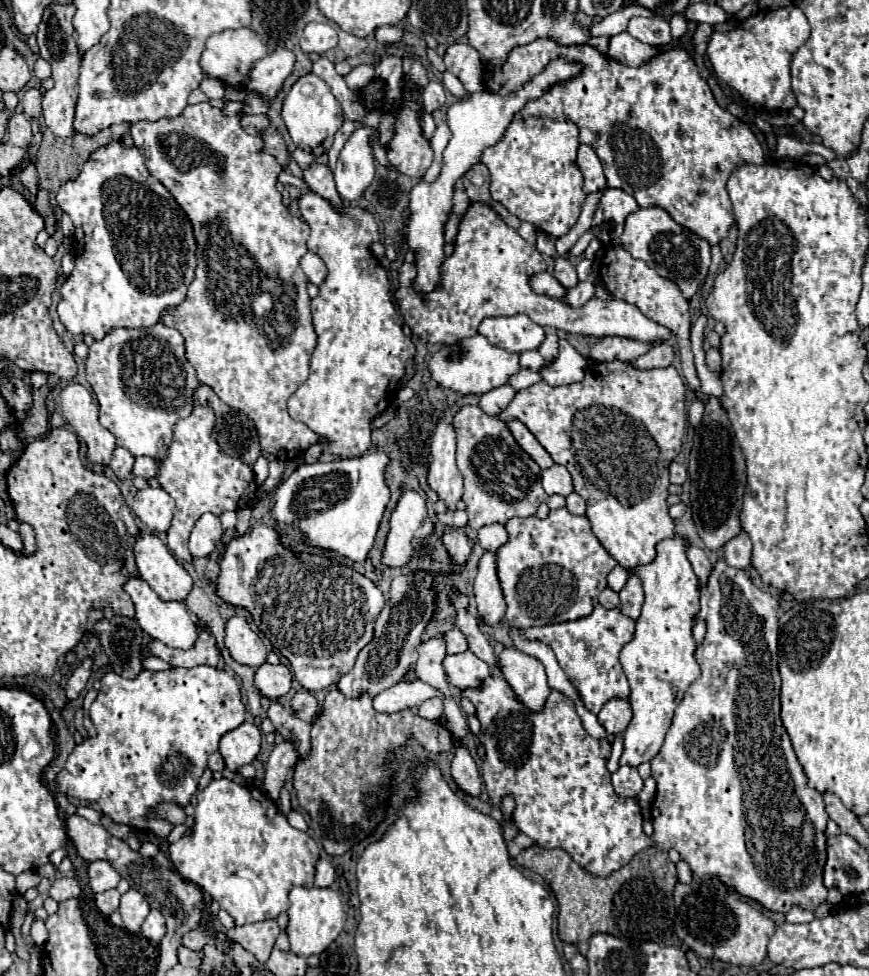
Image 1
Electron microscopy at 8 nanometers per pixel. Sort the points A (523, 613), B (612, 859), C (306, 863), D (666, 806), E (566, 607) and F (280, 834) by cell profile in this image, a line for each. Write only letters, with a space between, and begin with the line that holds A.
A E
B
C F
D

